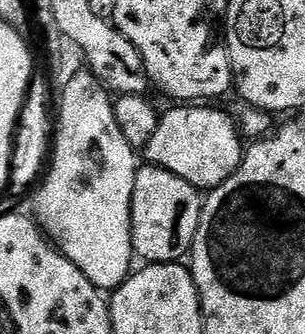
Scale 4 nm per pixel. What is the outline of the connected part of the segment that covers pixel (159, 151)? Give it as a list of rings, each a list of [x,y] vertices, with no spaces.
[[[172,106],[168,113],[165,111],[158,122],[158,130],[154,130],[154,138],[148,143],[147,163],[154,168],[170,170],[170,174],[178,174],[178,178],[201,190],[222,186],[222,182],[238,170],[246,144],[235,119],[216,107],[220,106]]]

